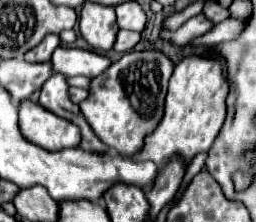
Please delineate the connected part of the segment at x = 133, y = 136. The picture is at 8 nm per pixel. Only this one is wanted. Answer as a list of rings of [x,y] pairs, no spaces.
[[[159,51],[125,53],[119,61],[107,67],[99,77],[91,79],[89,97],[79,103],[79,109],[95,135],[113,151],[131,157],[143,147],[143,139],[163,117],[167,83],[173,73],[173,63]]]

